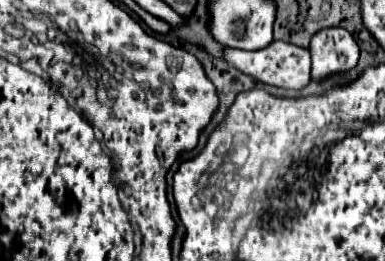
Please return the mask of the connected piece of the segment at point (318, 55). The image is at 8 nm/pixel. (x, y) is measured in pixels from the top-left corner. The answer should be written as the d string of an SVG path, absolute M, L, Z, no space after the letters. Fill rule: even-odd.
M323 29L311 41L311 79L323 81L335 73L349 71L359 61L359 47L345 29Z

